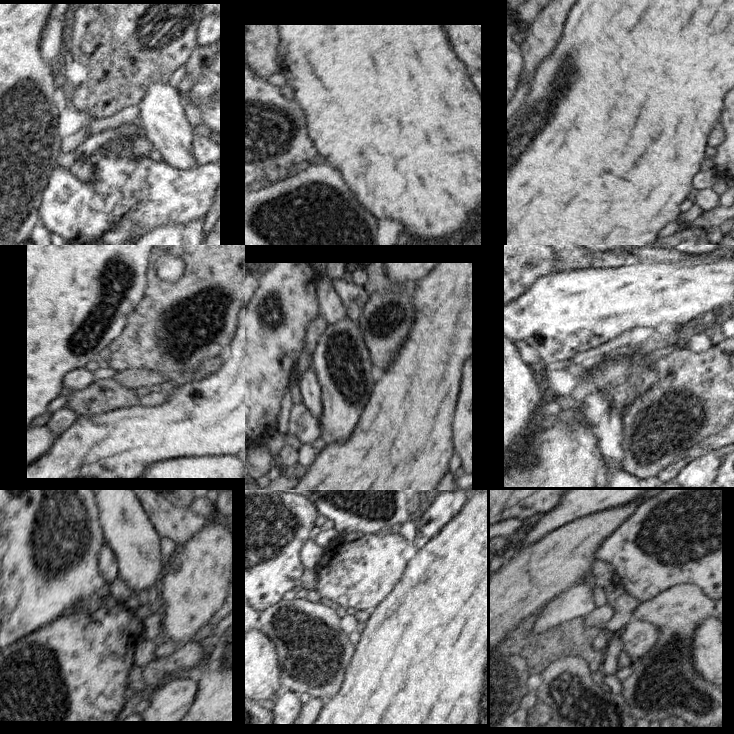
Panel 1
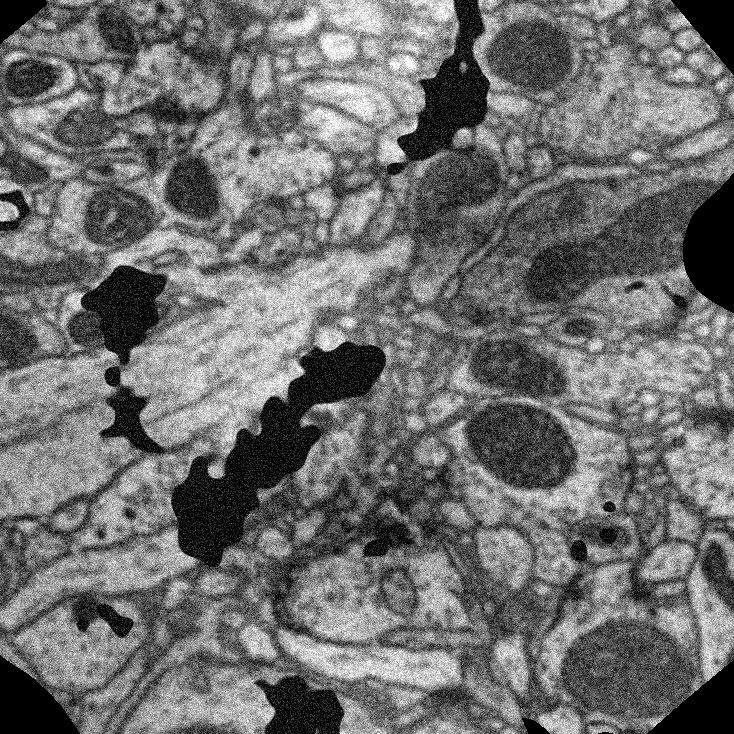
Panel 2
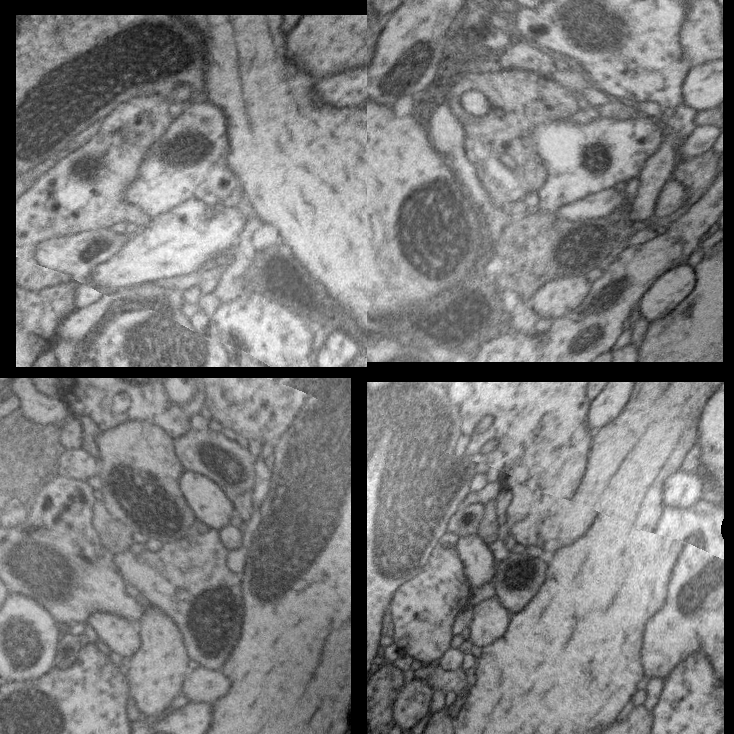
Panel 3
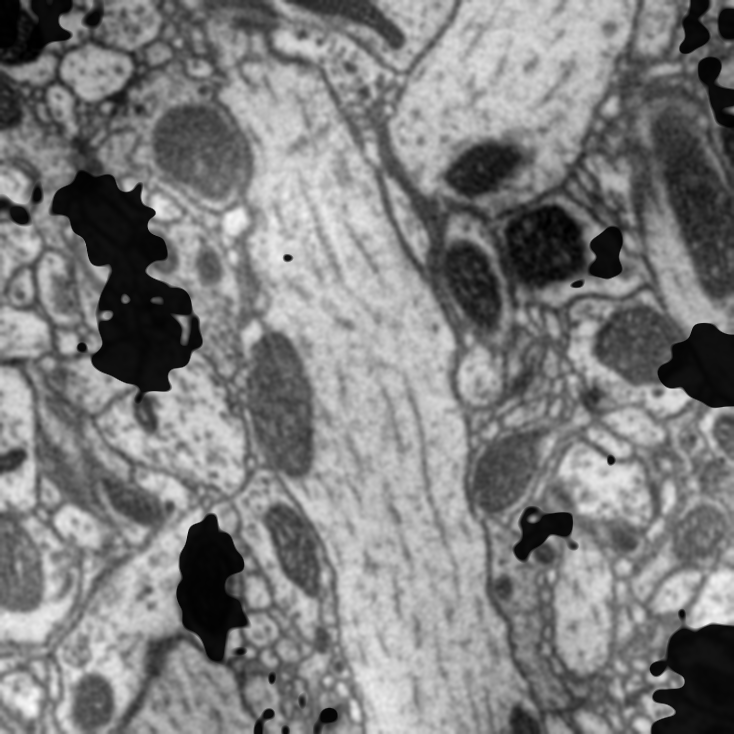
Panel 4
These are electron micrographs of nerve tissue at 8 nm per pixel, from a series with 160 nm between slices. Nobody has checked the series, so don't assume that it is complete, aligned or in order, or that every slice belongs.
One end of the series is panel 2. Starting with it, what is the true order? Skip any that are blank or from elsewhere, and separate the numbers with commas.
2, 4, 1, 3

